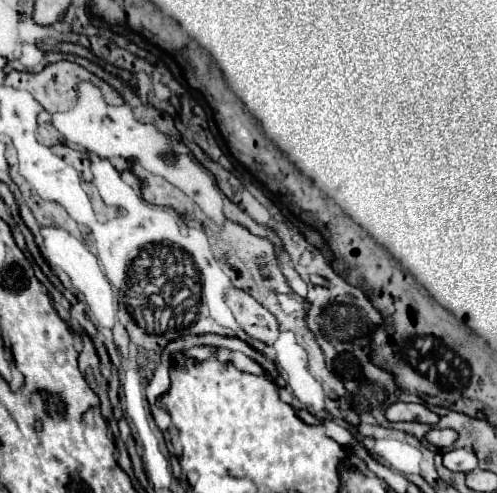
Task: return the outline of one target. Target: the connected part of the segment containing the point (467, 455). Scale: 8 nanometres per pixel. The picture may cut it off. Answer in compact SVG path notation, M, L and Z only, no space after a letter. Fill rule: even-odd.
M449 449L443 455L443 465L449 471L463 471L469 473L477 469L477 457L471 449Z

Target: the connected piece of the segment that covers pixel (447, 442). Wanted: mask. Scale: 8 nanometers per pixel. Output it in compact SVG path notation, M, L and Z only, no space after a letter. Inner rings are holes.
M431 429L425 439L435 445L435 447L441 447L441 449L449 449L453 447L453 443L457 441L457 433L453 429Z

